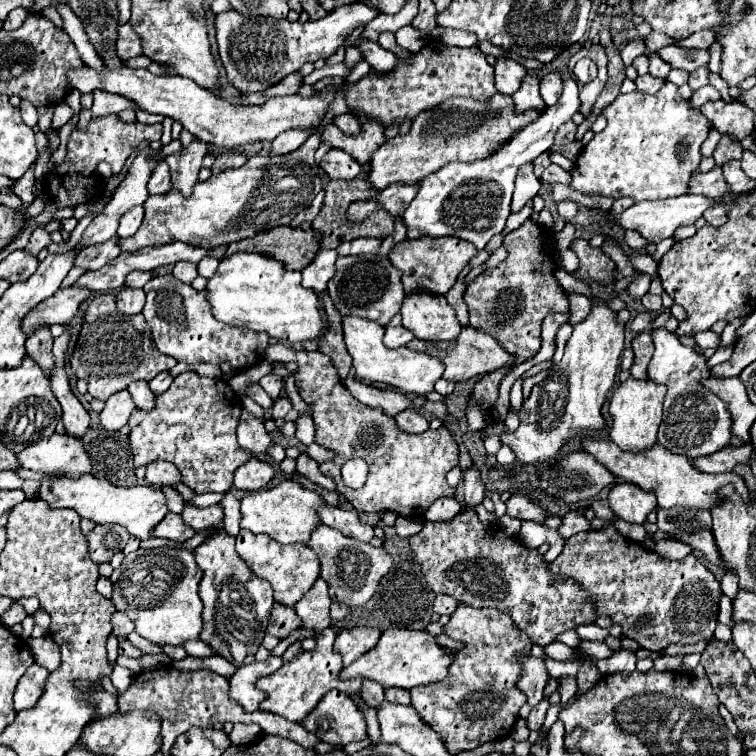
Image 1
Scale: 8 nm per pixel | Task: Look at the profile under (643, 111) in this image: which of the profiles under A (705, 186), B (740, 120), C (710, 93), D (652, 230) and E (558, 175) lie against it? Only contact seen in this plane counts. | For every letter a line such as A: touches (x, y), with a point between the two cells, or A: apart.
A: touches (687, 181)
B: touches (706, 118)
C: touches (693, 106)
D: touches (661, 198)
E: touches (570, 178)

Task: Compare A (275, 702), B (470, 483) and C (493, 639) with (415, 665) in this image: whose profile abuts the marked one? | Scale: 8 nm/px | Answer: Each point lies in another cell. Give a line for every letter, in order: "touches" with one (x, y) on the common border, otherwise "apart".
A: touches (348, 678)
B: apart
C: touches (436, 681)

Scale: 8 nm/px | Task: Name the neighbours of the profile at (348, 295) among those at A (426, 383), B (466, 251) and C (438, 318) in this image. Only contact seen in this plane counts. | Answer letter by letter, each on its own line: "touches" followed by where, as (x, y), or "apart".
A: touches (365, 318)
B: touches (400, 274)
C: touches (401, 304)

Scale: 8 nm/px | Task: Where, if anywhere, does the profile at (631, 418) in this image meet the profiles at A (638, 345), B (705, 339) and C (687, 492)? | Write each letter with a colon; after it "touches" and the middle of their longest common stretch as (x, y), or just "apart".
A: touches (638, 379)
B: apart
C: touches (628, 449)

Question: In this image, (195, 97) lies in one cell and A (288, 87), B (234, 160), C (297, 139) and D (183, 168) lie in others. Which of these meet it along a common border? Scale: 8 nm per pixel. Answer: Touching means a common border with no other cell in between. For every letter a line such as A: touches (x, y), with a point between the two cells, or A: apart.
A: touches (283, 95)
B: touches (227, 150)
C: touches (291, 128)
D: touches (202, 140)

